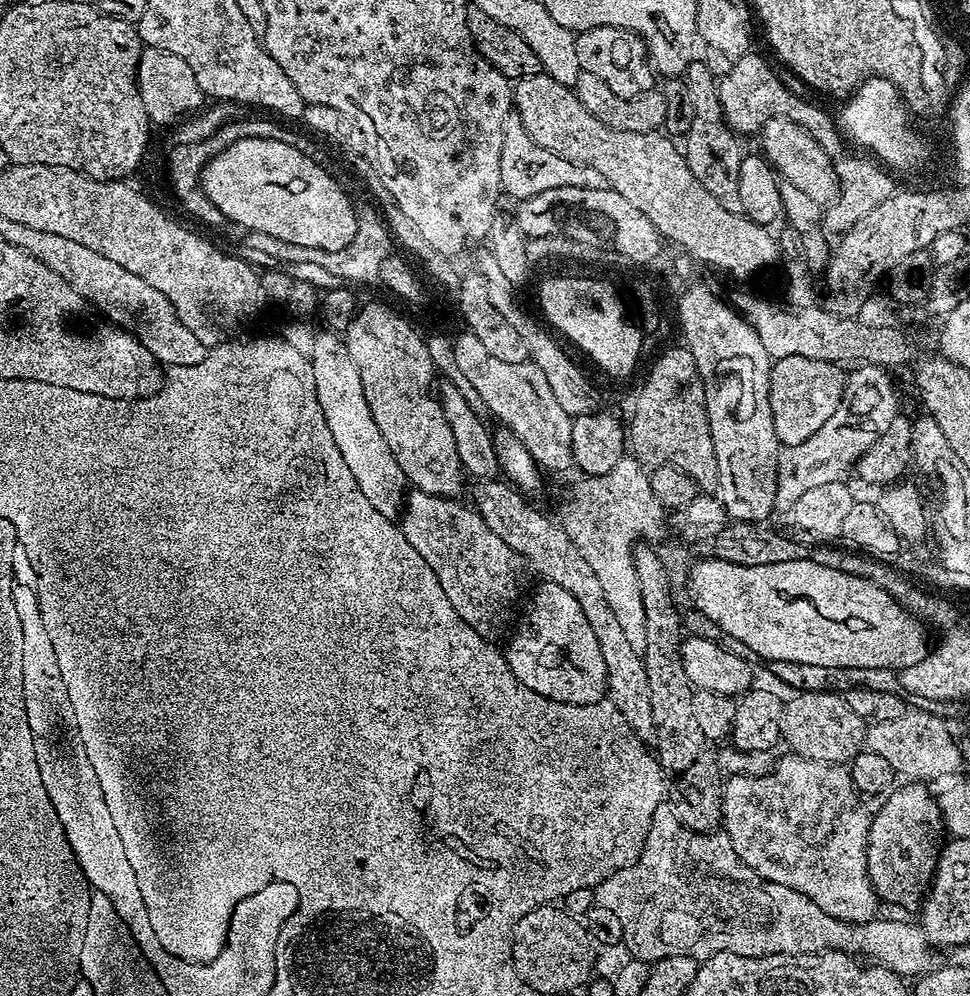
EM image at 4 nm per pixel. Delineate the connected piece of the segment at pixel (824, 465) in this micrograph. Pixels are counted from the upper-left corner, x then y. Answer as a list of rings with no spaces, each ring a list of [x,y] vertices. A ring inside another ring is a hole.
[[[861,363],[860,367],[864,369],[861,372],[859,367],[853,367],[851,372],[858,374],[858,378],[854,380],[848,380],[849,382],[864,382],[863,386],[856,388],[856,390],[850,390],[850,392],[842,392],[840,396],[840,403],[835,410],[829,413],[825,421],[822,422],[821,428],[826,428],[830,422],[834,424],[834,418],[838,416],[844,416],[848,418],[848,422],[838,422],[834,424],[834,434],[830,436],[832,442],[828,446],[828,430],[818,430],[816,433],[810,435],[810,438],[806,438],[801,445],[794,445],[792,447],[785,447],[783,451],[779,453],[776,461],[776,503],[780,506],[790,506],[798,498],[798,494],[802,494],[805,490],[810,490],[813,486],[822,486],[825,482],[838,482],[839,480],[847,481],[848,471],[853,471],[854,465],[859,461],[860,457],[865,455],[869,451],[868,448],[872,442],[876,442],[877,438],[881,435],[879,430],[870,430],[868,426],[856,426],[852,416],[854,416],[854,410],[848,406],[848,398],[852,398],[854,394],[864,394],[866,392],[866,376],[872,376],[872,390],[868,392],[868,404],[874,404],[876,398],[896,398],[896,392],[892,387],[892,380],[887,376],[889,374],[883,367],[876,364]],[[820,436],[824,436],[824,448],[820,448],[820,444],[816,444],[816,440],[820,440]]]

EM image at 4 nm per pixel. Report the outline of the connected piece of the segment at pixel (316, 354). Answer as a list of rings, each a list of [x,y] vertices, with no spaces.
[[[292,318],[284,328],[282,338],[287,346],[297,350],[298,354],[310,362],[314,375],[318,404],[325,415],[326,426],[334,437],[334,444],[341,451],[350,474],[358,484],[359,490],[374,509],[383,517],[395,519],[403,509],[408,483],[398,466],[397,459],[390,451],[390,446],[382,438],[381,423],[370,414],[366,402],[362,378],[358,368],[350,358],[349,348],[343,337],[323,327],[316,327],[308,318]]]

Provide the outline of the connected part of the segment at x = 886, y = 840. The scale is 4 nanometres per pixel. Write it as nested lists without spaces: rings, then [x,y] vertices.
[[[908,782],[905,785],[905,788],[889,791],[886,796],[888,801],[871,817],[868,826],[868,877],[873,891],[883,903],[885,900],[900,908],[915,909],[923,901],[936,872],[940,849],[946,840],[946,829],[937,797],[928,793],[929,785],[924,782]]]

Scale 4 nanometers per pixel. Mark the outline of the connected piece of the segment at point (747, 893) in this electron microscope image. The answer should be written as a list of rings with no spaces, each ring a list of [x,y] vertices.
[[[662,802],[658,810],[654,810],[646,842],[635,862],[610,874],[610,878],[596,885],[595,905],[615,913],[622,922],[622,944],[628,947],[627,955],[633,960],[644,960],[649,966],[657,960],[677,958],[703,962],[723,952],[743,956],[846,952],[855,957],[869,956],[869,961],[883,964],[901,978],[916,978],[929,971],[934,964],[928,957],[930,945],[917,923],[877,918],[865,924],[851,924],[830,918],[830,914],[826,914],[822,906],[814,906],[806,894],[798,894],[798,890],[790,890],[790,886],[778,886],[778,882],[770,882],[750,870],[750,866],[738,858],[727,832],[692,832],[681,822],[675,808],[668,802]]]

